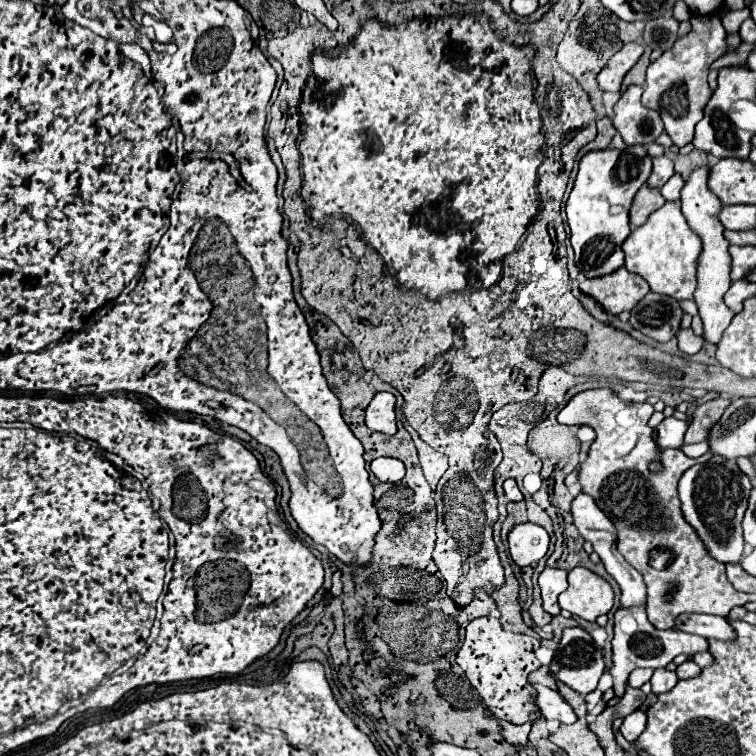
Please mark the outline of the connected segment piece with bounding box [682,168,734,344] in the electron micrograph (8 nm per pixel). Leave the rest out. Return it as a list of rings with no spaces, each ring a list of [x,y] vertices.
[[[698,168],[692,172],[692,176],[686,180],[682,188],[682,214],[692,228],[692,232],[698,234],[702,240],[702,252],[698,256],[698,286],[694,292],[694,302],[698,306],[698,314],[704,322],[704,340],[710,344],[716,344],[724,332],[724,328],[734,318],[734,312],[724,304],[724,294],[730,288],[730,256],[728,256],[728,240],[724,238],[724,226],[720,224],[720,208],[722,202],[708,190],[706,186],[708,168]]]

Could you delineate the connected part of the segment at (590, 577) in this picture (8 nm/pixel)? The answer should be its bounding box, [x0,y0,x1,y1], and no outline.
[558,568,614,620]

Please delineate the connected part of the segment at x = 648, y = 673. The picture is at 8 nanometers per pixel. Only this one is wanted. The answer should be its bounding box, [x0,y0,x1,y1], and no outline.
[628,668,652,688]

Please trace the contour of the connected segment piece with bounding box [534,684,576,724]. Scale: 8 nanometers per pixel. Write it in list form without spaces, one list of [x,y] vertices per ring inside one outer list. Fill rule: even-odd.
[[[536,684],[534,688],[538,692],[536,706],[544,714],[544,718],[558,720],[562,724],[574,724],[576,722],[576,714],[572,712],[572,708],[566,704],[566,700],[556,690],[550,690],[550,688],[540,686],[540,684]]]

